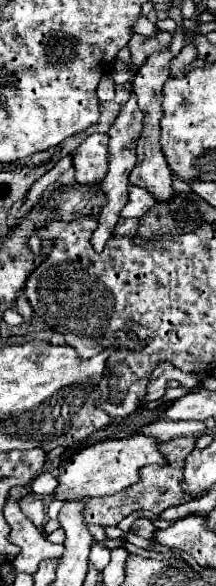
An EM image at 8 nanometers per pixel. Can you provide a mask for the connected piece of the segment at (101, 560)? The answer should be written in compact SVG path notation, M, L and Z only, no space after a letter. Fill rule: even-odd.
M95 544L91 548L91 556L89 556L89 566L95 566L97 570L103 570L103 566L109 564L109 548Z

